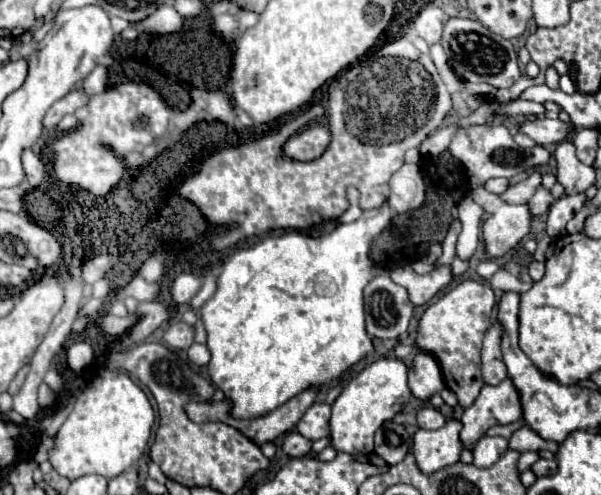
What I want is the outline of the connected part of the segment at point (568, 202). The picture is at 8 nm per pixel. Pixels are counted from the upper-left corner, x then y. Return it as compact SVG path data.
M579 193L577 197L561 197L549 207L547 217L547 235L557 239L565 235L565 225L573 219L573 215L583 207L585 195Z

